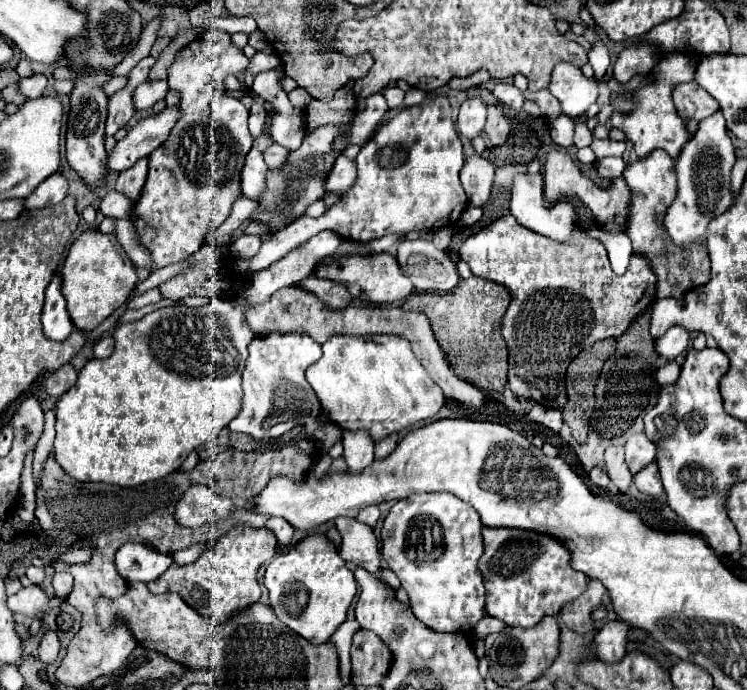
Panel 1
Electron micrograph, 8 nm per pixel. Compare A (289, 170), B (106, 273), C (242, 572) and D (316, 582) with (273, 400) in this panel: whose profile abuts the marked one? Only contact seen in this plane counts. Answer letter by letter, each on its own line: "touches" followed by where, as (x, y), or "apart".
A: apart
B: apart
C: apart
D: apart

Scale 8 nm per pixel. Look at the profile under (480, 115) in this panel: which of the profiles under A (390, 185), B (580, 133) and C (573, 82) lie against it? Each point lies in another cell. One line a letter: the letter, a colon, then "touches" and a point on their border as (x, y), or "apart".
A: touches (456, 129)
B: apart
C: apart

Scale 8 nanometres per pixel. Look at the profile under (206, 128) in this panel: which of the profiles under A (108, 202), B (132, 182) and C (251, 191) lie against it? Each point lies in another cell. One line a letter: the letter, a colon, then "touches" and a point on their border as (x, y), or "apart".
A: touches (132, 209)
B: touches (144, 181)
C: touches (240, 170)

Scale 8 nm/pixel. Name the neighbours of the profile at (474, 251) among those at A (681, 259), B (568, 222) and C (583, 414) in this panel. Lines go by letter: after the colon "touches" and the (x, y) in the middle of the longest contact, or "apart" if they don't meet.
A: touches (652, 270)
B: touches (541, 234)
C: touches (568, 367)

